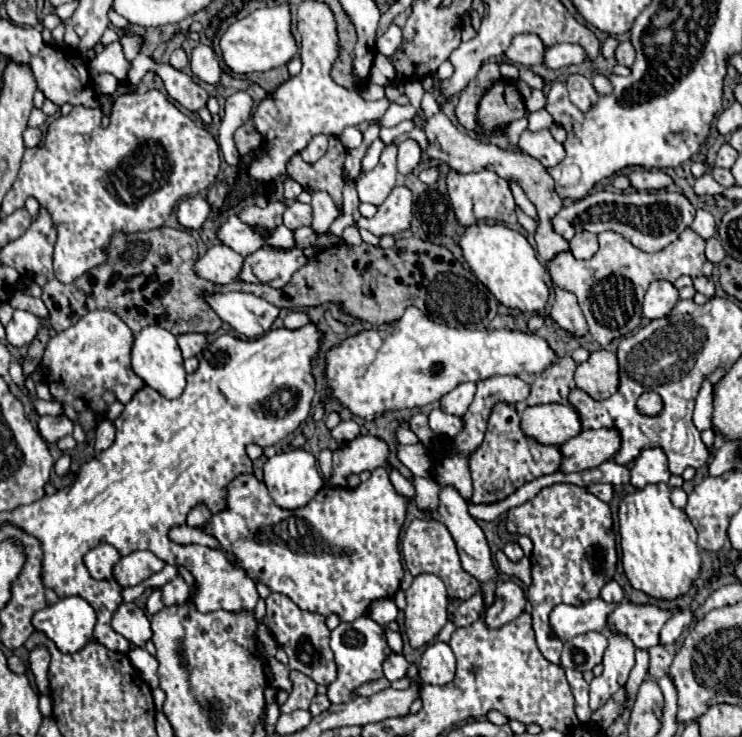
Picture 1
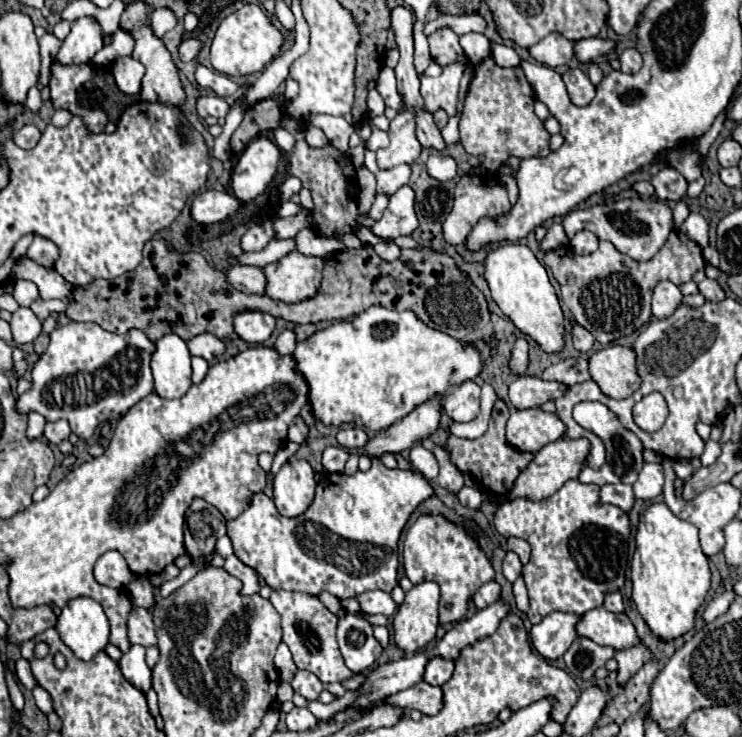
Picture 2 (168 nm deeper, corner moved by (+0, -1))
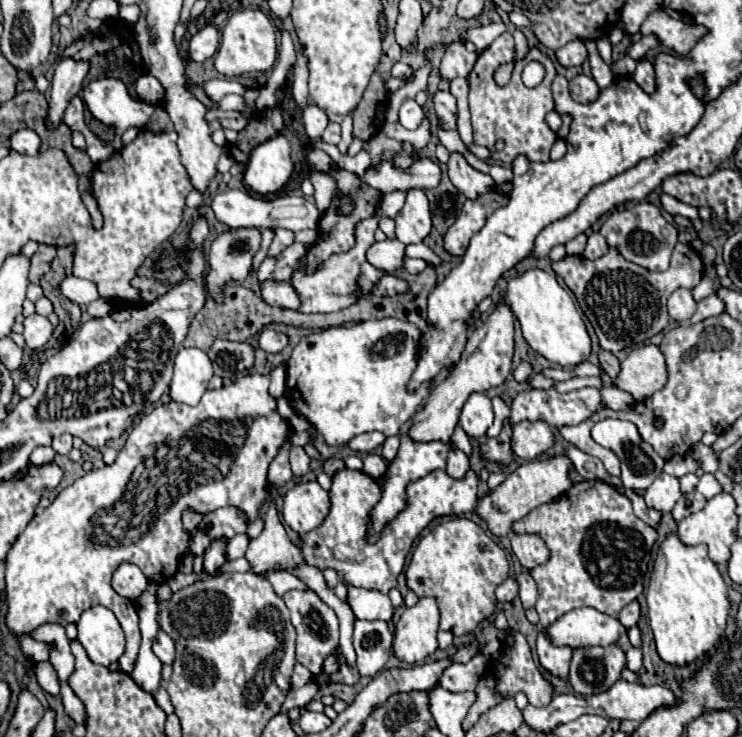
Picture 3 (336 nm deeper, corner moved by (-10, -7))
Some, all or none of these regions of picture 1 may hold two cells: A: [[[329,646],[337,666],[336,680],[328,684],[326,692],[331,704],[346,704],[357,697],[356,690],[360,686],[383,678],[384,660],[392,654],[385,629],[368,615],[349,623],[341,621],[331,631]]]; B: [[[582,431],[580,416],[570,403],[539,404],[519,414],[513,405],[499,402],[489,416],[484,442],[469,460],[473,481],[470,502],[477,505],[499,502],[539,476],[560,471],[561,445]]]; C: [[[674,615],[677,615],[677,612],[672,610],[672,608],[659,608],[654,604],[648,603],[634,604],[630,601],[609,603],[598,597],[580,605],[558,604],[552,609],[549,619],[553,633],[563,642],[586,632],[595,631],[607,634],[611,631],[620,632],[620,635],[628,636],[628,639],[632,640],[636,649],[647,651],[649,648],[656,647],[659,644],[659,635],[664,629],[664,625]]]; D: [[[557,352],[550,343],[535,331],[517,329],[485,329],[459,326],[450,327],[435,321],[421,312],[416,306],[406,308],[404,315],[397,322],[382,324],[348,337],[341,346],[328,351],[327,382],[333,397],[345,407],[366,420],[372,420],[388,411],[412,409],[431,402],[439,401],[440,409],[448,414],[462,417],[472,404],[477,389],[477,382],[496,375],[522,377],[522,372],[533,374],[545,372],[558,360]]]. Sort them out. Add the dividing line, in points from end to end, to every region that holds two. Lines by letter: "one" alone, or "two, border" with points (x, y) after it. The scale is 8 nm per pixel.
A: one
B: two, border (520, 414), (520, 427), (528, 436), (544, 444), (560, 445)
C: two, border (619, 603), (608, 616), (611, 630)
D: two, border (476, 383), (473, 381), (460, 382), (438, 400)

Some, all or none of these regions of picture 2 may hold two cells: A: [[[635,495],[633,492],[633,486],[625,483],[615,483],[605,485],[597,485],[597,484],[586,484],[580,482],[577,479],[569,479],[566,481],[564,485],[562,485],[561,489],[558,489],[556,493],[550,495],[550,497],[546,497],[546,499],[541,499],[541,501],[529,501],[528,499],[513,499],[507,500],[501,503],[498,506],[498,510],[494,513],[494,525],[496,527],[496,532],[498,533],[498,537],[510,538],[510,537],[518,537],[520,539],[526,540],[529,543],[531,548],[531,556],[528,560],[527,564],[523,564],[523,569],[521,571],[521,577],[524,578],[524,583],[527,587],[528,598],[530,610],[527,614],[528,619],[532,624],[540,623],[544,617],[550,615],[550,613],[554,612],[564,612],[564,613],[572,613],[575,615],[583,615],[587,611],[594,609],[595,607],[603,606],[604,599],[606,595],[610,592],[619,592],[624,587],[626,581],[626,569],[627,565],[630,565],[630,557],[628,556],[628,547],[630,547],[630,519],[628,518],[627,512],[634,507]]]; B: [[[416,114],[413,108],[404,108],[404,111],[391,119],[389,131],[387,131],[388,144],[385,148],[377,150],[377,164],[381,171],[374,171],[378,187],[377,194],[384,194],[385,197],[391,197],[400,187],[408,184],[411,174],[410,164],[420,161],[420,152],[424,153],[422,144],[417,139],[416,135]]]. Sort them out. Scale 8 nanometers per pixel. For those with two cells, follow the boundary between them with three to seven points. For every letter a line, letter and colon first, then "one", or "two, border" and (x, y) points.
A: two, border (601, 486), (598, 493), (599, 498), (604, 502), (619, 506), (626, 512)
B: two, border (409, 164), (395, 164), (381, 170)

